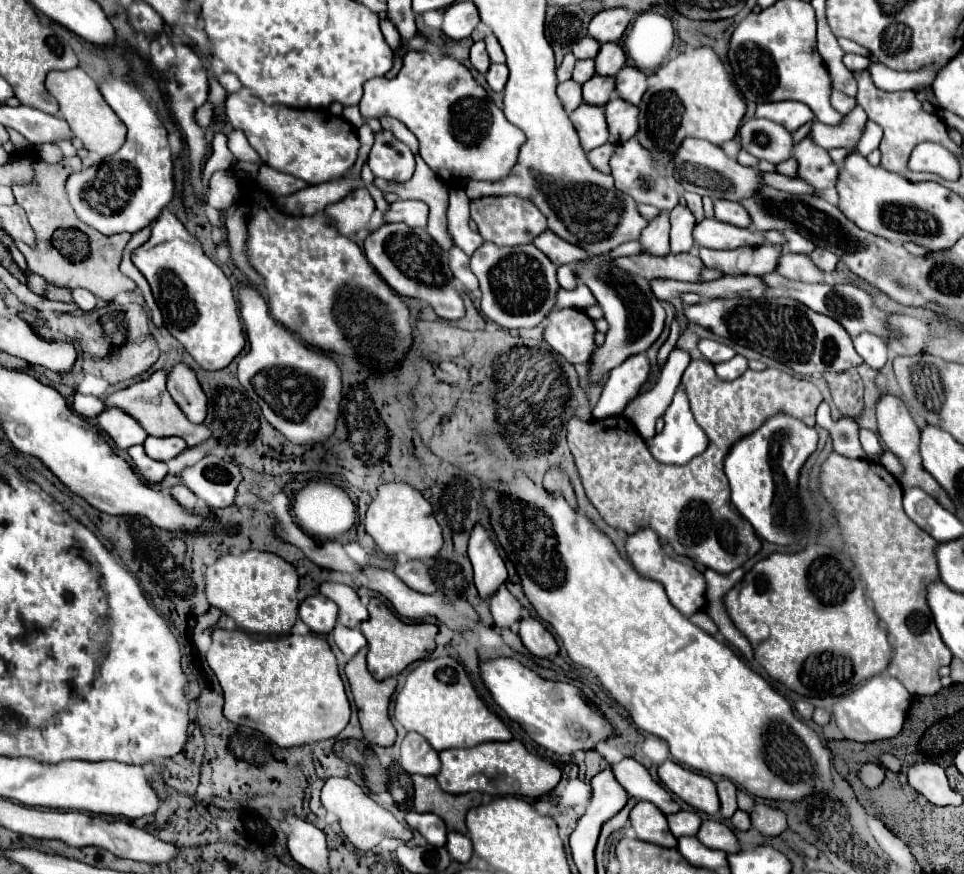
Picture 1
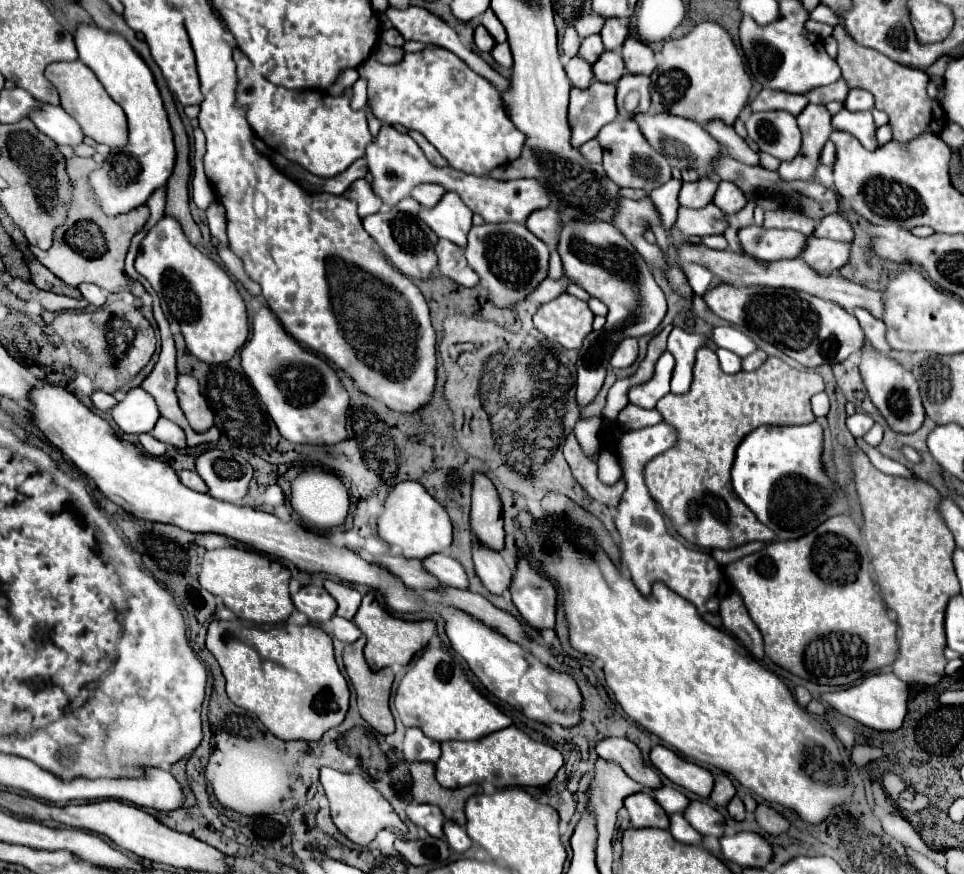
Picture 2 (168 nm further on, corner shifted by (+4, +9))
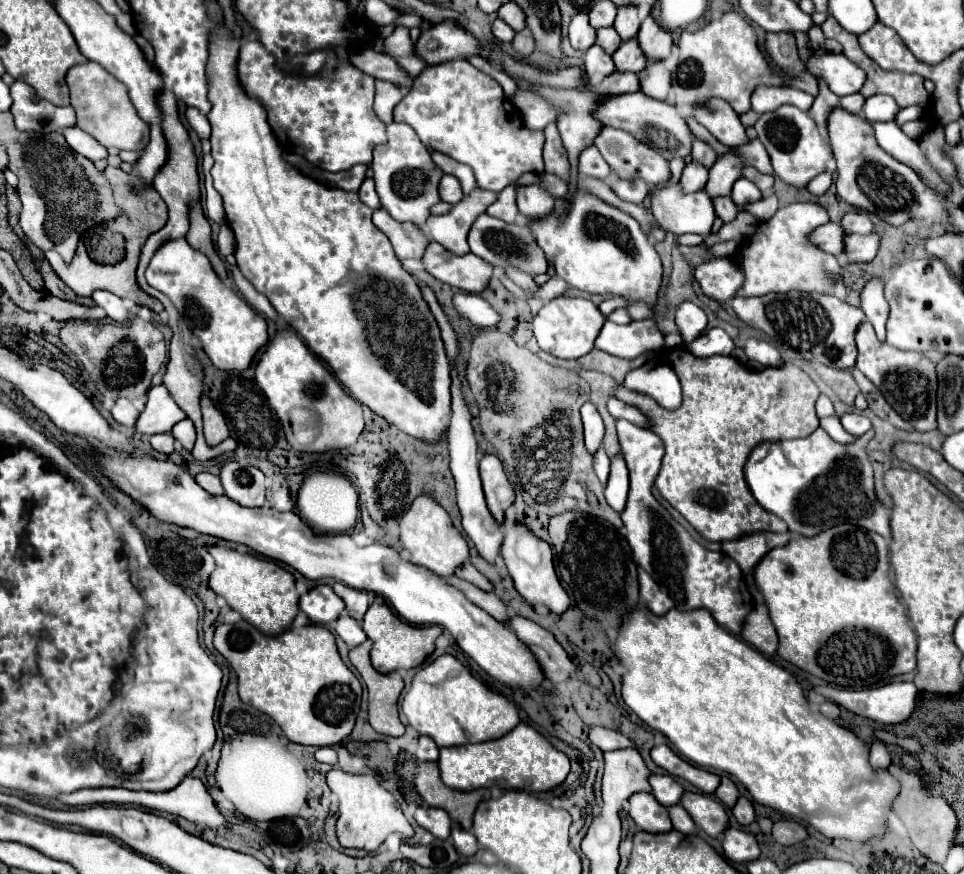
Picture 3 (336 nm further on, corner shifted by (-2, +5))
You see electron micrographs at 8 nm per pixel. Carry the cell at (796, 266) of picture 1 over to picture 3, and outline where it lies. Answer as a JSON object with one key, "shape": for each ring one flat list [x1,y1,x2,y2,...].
{"shape":[[850,234,844,238,844,256,848,262,870,262,878,252,878,236,876,234]]}

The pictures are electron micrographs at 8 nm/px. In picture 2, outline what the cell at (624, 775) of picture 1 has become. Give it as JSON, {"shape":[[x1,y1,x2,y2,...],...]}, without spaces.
{"shape":[[602,738,596,744,596,752,598,756,606,758,606,760,614,760,618,764,622,764,622,768,626,770,626,774,634,780,638,780,640,784,644,784,646,788,660,788,660,778,658,774,644,764,642,754,638,750,638,746,634,742,630,742,628,738]]}

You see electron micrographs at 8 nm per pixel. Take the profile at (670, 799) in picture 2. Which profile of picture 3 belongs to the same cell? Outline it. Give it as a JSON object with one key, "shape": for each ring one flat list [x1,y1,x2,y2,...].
{"shape":[[664,774,664,776,650,776,650,786,652,786,652,794,656,796,656,800,660,804,664,804,668,808,680,804,684,788,674,778,670,778,668,774]]}

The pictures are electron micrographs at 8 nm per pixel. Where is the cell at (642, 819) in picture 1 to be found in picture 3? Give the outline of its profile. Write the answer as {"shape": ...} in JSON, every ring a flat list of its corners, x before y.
{"shape":[[640,792,630,798,630,816,645,832,668,832,672,822,668,818,668,808,662,806,652,794]]}

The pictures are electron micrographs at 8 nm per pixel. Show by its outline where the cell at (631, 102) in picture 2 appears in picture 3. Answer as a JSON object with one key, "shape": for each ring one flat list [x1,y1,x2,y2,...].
{"shape":[[650,62,640,76,640,92,656,100,666,100,670,90,670,72,664,68,664,62]]}

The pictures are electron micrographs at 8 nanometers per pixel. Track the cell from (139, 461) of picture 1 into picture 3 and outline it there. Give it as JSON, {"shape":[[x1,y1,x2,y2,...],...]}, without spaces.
{"shape":[[156,434,150,438,150,444,154,450,164,452,164,454,172,454,174,452,174,438,170,434]]}

